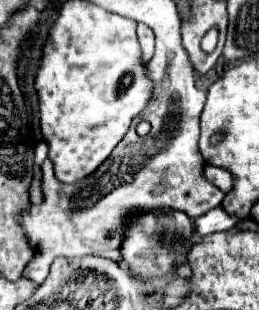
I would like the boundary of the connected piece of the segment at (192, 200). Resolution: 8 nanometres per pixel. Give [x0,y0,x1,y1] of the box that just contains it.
[17,41,227,285]

